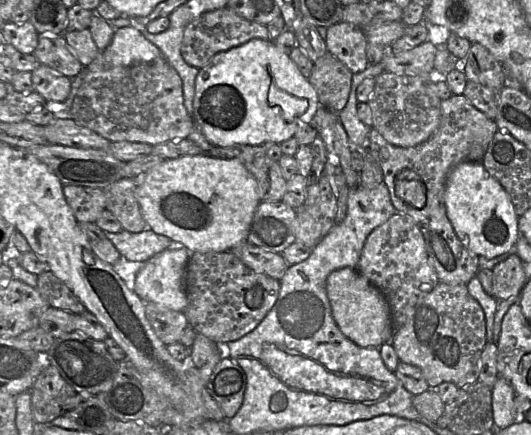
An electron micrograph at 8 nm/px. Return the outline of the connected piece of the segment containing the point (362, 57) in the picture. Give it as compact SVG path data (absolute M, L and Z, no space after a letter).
M340 21L327 28L325 43L327 51L344 63L353 74L368 67L368 40L363 29Z

